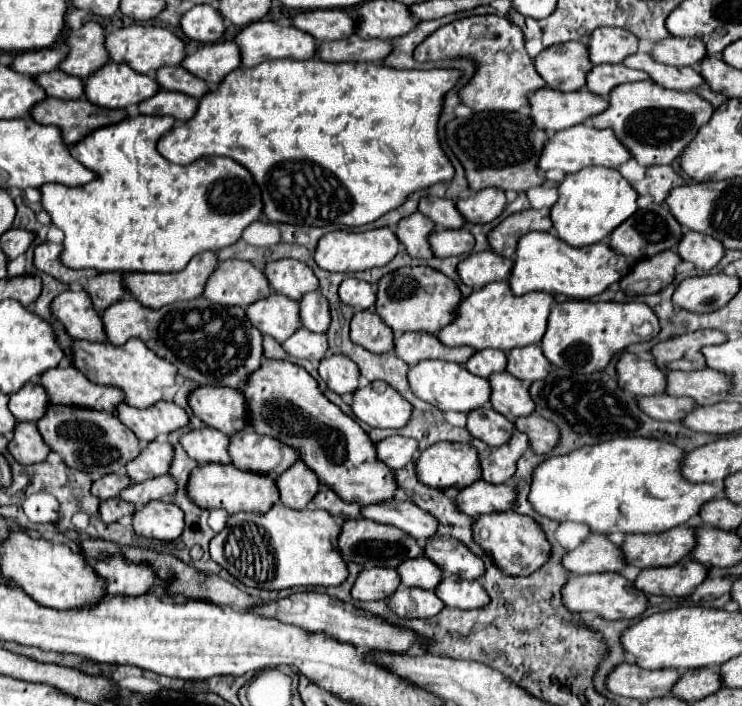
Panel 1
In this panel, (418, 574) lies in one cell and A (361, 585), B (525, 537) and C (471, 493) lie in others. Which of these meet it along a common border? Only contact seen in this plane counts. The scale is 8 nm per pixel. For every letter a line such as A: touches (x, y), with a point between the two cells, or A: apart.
A: touches (399, 576)
B: apart
C: apart

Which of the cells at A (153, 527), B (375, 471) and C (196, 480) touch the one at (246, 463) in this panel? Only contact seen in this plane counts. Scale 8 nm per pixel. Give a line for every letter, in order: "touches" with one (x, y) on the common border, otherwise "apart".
A: apart
B: touches (277, 440)
C: touches (253, 471)

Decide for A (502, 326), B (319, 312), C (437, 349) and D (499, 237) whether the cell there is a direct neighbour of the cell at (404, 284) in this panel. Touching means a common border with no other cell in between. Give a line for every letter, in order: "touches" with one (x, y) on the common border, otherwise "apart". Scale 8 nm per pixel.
A: touches (453, 319)
B: apart
C: touches (416, 331)
D: apart

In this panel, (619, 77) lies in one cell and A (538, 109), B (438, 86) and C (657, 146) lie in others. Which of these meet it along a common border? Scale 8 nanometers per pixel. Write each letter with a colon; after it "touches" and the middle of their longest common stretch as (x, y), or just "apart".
A: touches (595, 93)
B: apart
C: touches (626, 82)

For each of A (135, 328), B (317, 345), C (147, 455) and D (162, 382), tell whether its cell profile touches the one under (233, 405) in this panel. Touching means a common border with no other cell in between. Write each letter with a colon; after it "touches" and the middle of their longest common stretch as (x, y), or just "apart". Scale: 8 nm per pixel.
A: touches (219, 386)
B: apart
C: apart
D: apart

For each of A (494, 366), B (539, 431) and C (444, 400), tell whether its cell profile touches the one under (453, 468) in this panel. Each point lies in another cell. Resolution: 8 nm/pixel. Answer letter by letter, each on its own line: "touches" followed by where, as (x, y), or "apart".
A: apart
B: apart
C: apart

